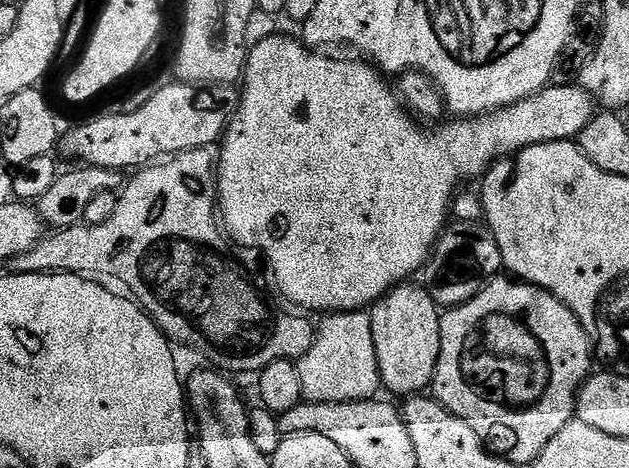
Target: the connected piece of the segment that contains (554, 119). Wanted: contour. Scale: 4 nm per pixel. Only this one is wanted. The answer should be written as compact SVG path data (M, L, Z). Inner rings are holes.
M271 36L249 49L245 72L241 78L243 93L241 89L237 108L217 149L217 213L230 240L232 237L239 245L248 245L251 249L264 249L267 252L267 257L271 260L271 273L275 276L275 285L283 292L284 299L300 305L303 309L312 309L313 312L319 313L318 315L366 310L396 285L414 278L411 276L414 273L416 276L422 270L432 245L448 224L451 202L460 188L459 181L465 180L466 177L478 178L500 155L514 155L526 145L578 138L585 123L589 123L589 119L593 119L597 112L597 106L591 96L579 88L578 84L572 83L548 87L540 93L534 93L532 97L506 105L503 109L495 109L472 121L456 120L456 125L447 125L440 133L426 133L421 126L415 125L416 118L404 108L392 86L383 82L384 74L376 66L362 60L334 61L331 57L322 57L322 52L312 51L302 40L295 38L294 41L291 37L281 36Z

